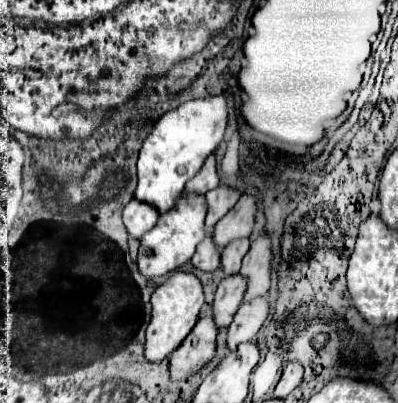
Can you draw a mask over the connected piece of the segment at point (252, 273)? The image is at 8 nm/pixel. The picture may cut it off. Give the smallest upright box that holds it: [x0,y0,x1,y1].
[241,232,271,302]

